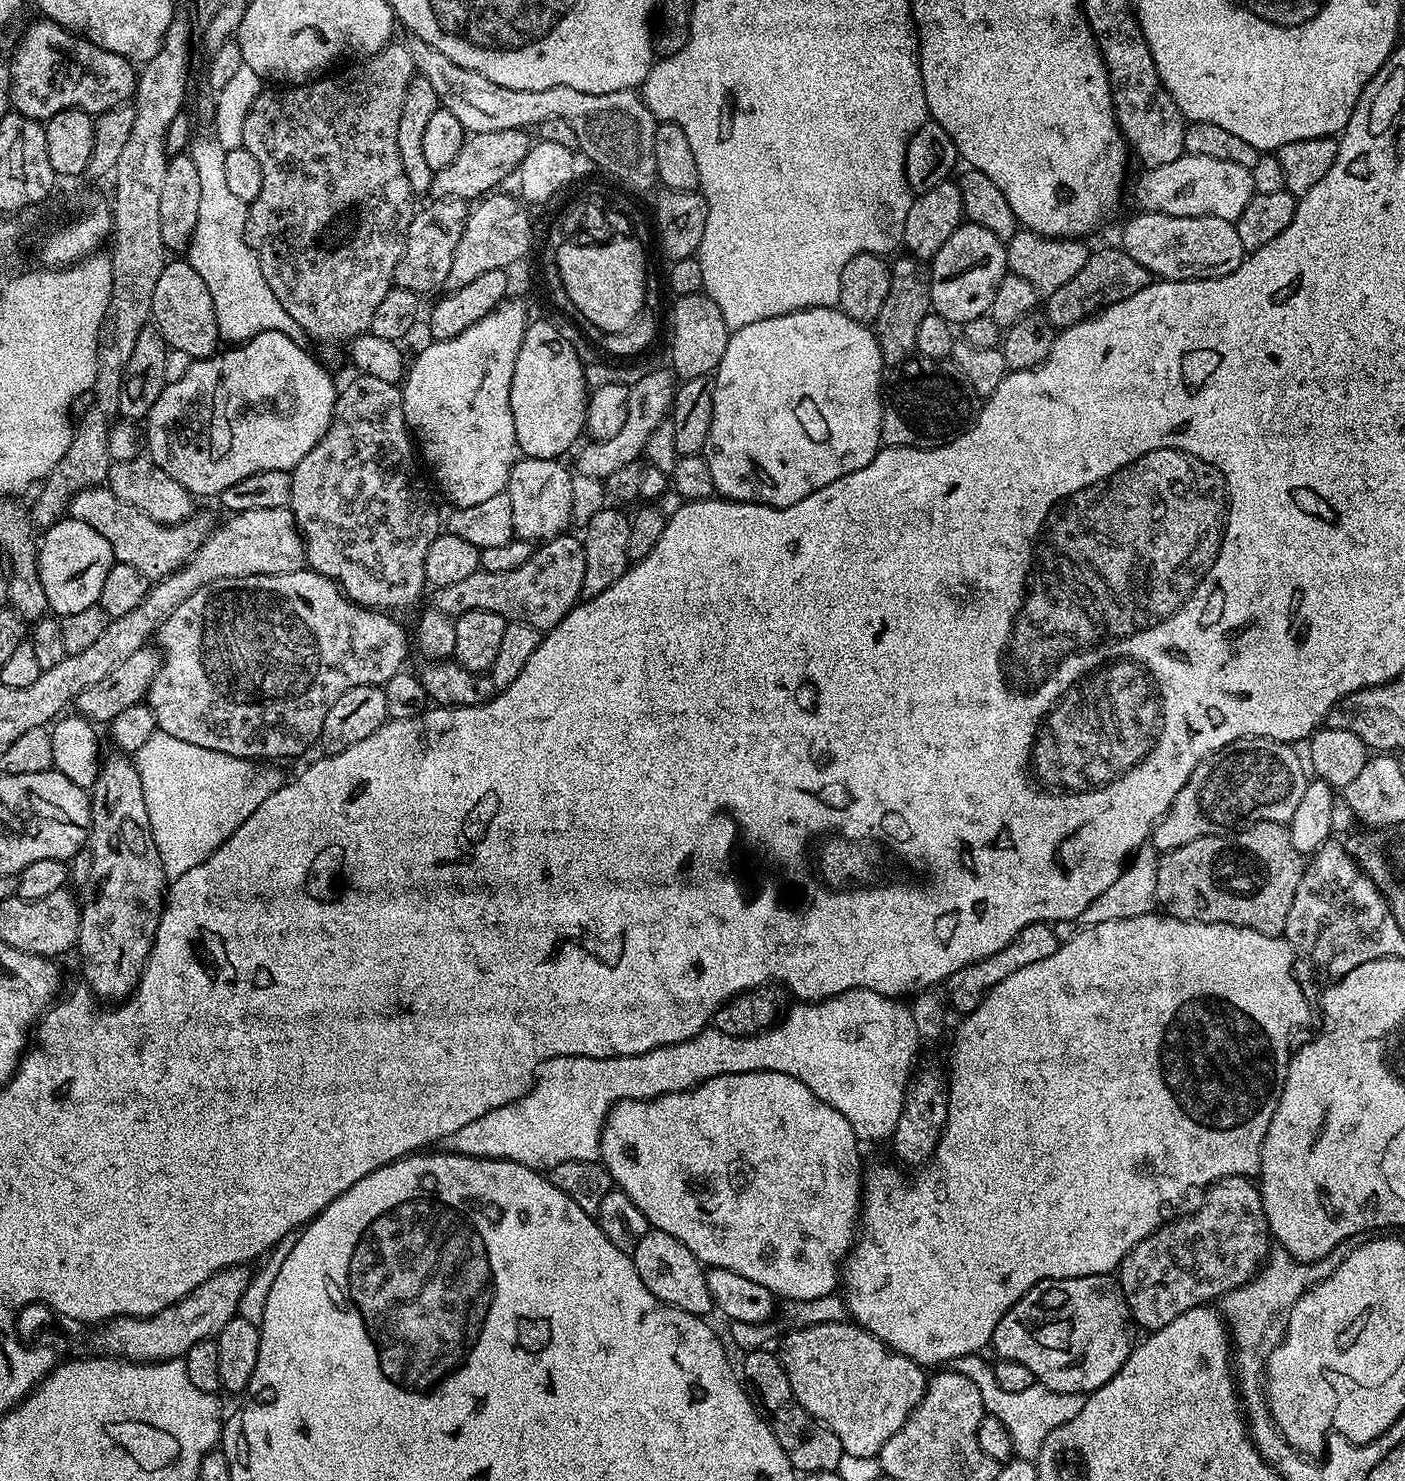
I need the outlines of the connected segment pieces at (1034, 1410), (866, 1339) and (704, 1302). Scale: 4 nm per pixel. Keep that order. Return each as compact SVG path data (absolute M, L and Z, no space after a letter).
M981 1355L960 1356L952 1362L953 1371L970 1378L982 1397L984 1411L992 1415L1009 1430L1013 1451L1019 1459L1035 1461L1038 1453L1041 1452L1042 1444L1058 1426L1064 1425L1074 1418L1085 1405L1085 1395L1080 1392L1074 1394L1062 1394L1042 1387L1041 1384L1030 1386L1021 1393L1007 1393L1002 1390L994 1377L994 1366L984 1360Z
M830 1322L826 1325L810 1325L808 1328L793 1328L784 1333L786 1334L784 1341L780 1344L780 1348L778 1347L778 1355L781 1366L786 1370L786 1378L790 1378L790 1390L794 1390L794 1398L798 1398L800 1405L819 1424L824 1424L834 1434L838 1434L838 1442L842 1442L842 1450L846 1456L853 1456L854 1458L879 1457L882 1446L886 1446L886 1442L890 1442L890 1438L894 1438L894 1434L898 1434L898 1430L902 1430L906 1418L918 1406L920 1399L924 1397L925 1369L921 1365L914 1363L910 1358L906 1358L902 1354L893 1352L891 1348L887 1348L878 1338L874 1338L874 1334L870 1334L865 1328L861 1328L855 1322Z
M649 1230L646 1238L638 1242L638 1246L630 1255L638 1270L638 1278L646 1282L646 1290L650 1290L654 1298L695 1316L707 1317L708 1311L713 1311L714 1305L704 1277L705 1265L700 1263L700 1259L693 1252L686 1250L686 1246L678 1242L678 1238L665 1232Z

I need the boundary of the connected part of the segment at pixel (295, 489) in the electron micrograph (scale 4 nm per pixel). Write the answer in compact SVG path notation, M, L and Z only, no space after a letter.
M363 374L353 377L345 388L343 385L339 389L332 425L318 446L290 473L290 507L304 541L304 559L311 571L330 578L362 608L400 614L403 608L414 607L426 589L426 550L442 531L442 512L440 516L427 482L420 477L418 452L404 420L403 391L396 384L382 382L382 378Z

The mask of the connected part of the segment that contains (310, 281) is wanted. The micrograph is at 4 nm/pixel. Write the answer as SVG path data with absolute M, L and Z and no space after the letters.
M389 42L381 52L365 56L359 62L349 63L352 65L345 72L333 71L328 74L333 76L325 75L299 86L280 86L277 87L277 92L263 90L246 114L242 144L246 150L250 150L250 154L254 154L254 158L258 158L258 166L262 166L264 177L262 190L258 190L258 198L254 198L254 202L247 205L245 238L256 252L257 260L261 264L262 278L270 284L270 289L286 313L294 318L294 322L305 331L312 342L321 340L324 344L343 345L351 342L355 336L365 335L371 329L374 310L378 310L382 298L386 298L386 294L394 287L394 270L406 246L406 234L414 215L414 194L410 190L410 182L406 182L406 173L402 171L402 158L398 158L398 118L402 118L402 102L406 98L408 83L411 82L416 67L408 44L396 43Z

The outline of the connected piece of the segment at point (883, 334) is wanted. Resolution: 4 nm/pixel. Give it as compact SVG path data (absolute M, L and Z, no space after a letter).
M915 258L903 259L891 261L890 294L886 294L886 302L882 302L882 310L874 322L880 356L888 366L900 364L908 355L916 352L918 322L930 315L932 306L932 300L928 296L929 269Z

